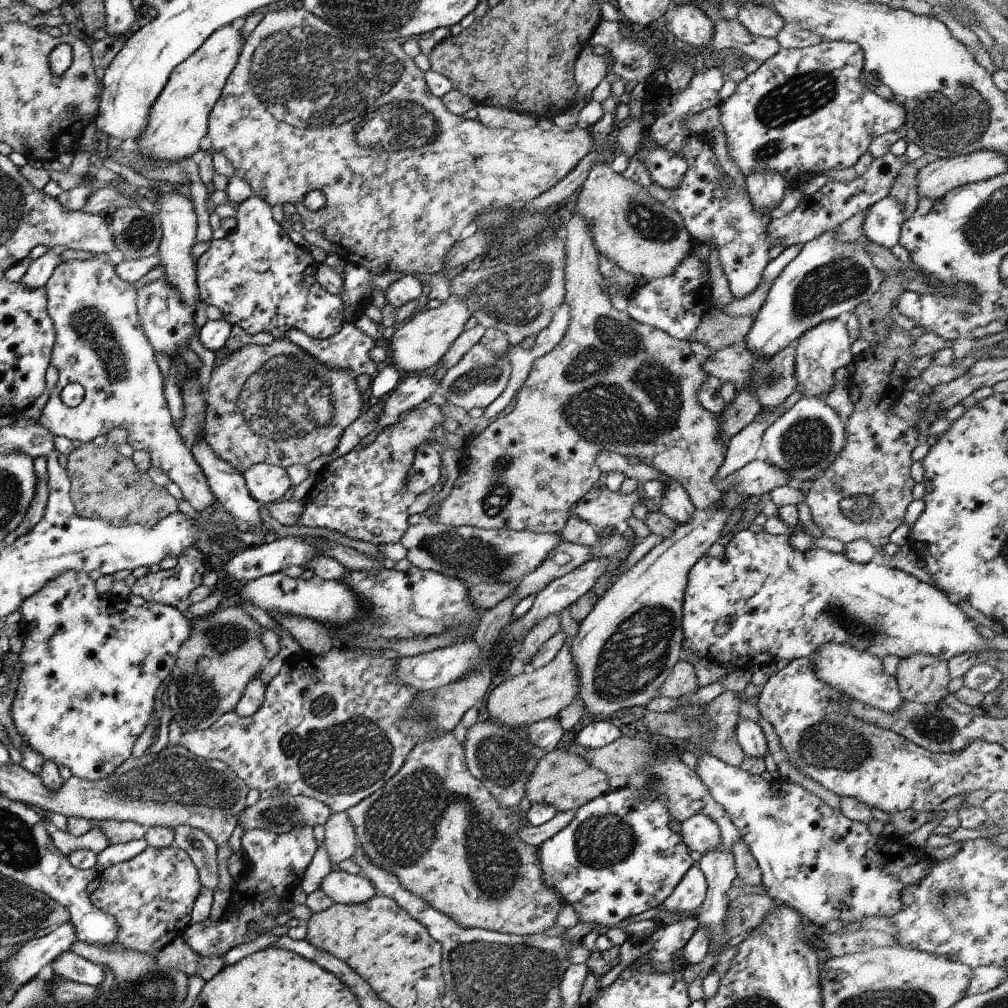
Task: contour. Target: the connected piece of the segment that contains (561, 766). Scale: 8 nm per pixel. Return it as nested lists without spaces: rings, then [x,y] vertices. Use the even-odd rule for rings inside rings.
[[[555,747],[545,754],[538,754],[534,769],[530,772],[522,791],[531,805],[549,805],[557,813],[575,811],[592,798],[608,793],[608,778],[605,773],[587,764],[578,754]]]

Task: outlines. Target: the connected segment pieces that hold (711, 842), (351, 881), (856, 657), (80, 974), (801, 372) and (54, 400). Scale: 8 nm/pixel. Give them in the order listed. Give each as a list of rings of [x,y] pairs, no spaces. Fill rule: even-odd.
[[[693,815],[679,823],[679,834],[689,852],[707,852],[720,842],[717,825],[707,815]]]
[[[341,870],[331,871],[321,880],[319,889],[333,903],[342,905],[361,904],[377,894],[369,879],[350,875]]]
[[[846,642],[841,643],[825,643],[822,644],[816,651],[809,654],[808,659],[812,663],[814,675],[827,686],[838,691],[839,694],[846,695],[851,699],[868,704],[869,706],[878,708],[885,712],[898,712],[898,706],[903,702],[901,695],[898,693],[898,688],[893,675],[889,675],[883,671],[881,659],[873,653],[867,651],[858,651],[856,648],[850,647]]]
[[[70,950],[58,954],[50,962],[52,974],[59,979],[73,981],[95,988],[101,987],[103,968],[101,965],[89,962]]]
[[[836,319],[820,322],[817,326],[806,330],[797,339],[794,350],[795,390],[800,390],[802,397],[817,397],[821,402],[824,402],[831,386],[835,383],[833,373],[837,368],[845,367],[853,358],[849,348],[851,348],[851,342],[849,342],[845,324],[836,321]]]
[[[99,253],[87,259],[68,259],[53,269],[49,280],[43,286],[46,313],[54,329],[49,365],[57,369],[58,377],[55,386],[49,390],[48,399],[37,423],[52,435],[79,440],[83,444],[92,443],[95,436],[106,435],[111,429],[123,428],[128,432],[127,444],[130,444],[133,450],[145,450],[149,454],[150,466],[160,468],[161,472],[178,486],[182,498],[189,502],[195,512],[205,511],[212,514],[217,500],[171,420],[163,397],[163,378],[155,363],[155,353],[147,342],[136,315],[135,288],[132,283],[119,278],[114,267],[107,253]],[[69,382],[77,382],[84,390],[82,400],[76,407],[67,407],[59,400],[60,390]]]

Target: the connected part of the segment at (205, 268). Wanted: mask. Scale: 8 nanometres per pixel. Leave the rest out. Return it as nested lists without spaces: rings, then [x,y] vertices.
[[[255,195],[248,197],[247,200],[239,203],[237,206],[236,215],[234,216],[236,225],[233,230],[228,231],[223,238],[212,238],[207,250],[197,258],[196,260],[196,285],[198,288],[198,298],[205,302],[205,304],[211,304],[216,306],[222,313],[223,319],[230,325],[236,324],[239,328],[242,328],[243,332],[249,334],[257,334],[257,332],[269,332],[275,339],[282,339],[286,336],[286,332],[289,329],[300,330],[304,332],[311,339],[324,339],[336,332],[339,332],[341,325],[344,323],[344,306],[342,300],[339,297],[330,295],[326,290],[321,288],[321,285],[316,279],[317,263],[311,259],[309,250],[307,247],[296,246],[291,242],[287,233],[281,229],[279,223],[273,220],[272,212],[269,204],[264,200],[261,200]]]

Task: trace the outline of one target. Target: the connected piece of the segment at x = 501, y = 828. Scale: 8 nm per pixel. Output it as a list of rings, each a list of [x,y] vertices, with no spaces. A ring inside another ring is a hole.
[[[449,732],[434,737],[433,741],[421,741],[414,744],[401,768],[381,788],[366,796],[355,806],[349,807],[345,812],[352,822],[356,839],[365,856],[373,864],[394,874],[403,889],[422,898],[431,908],[446,914],[455,923],[460,924],[460,927],[479,927],[488,931],[516,935],[541,935],[545,929],[555,926],[555,917],[561,911],[561,902],[554,891],[544,885],[539,862],[536,859],[536,847],[521,842],[518,837],[516,830],[522,827],[520,823],[524,820],[522,816],[518,816],[516,810],[516,808],[503,809],[492,794],[468,771],[462,745]]]

